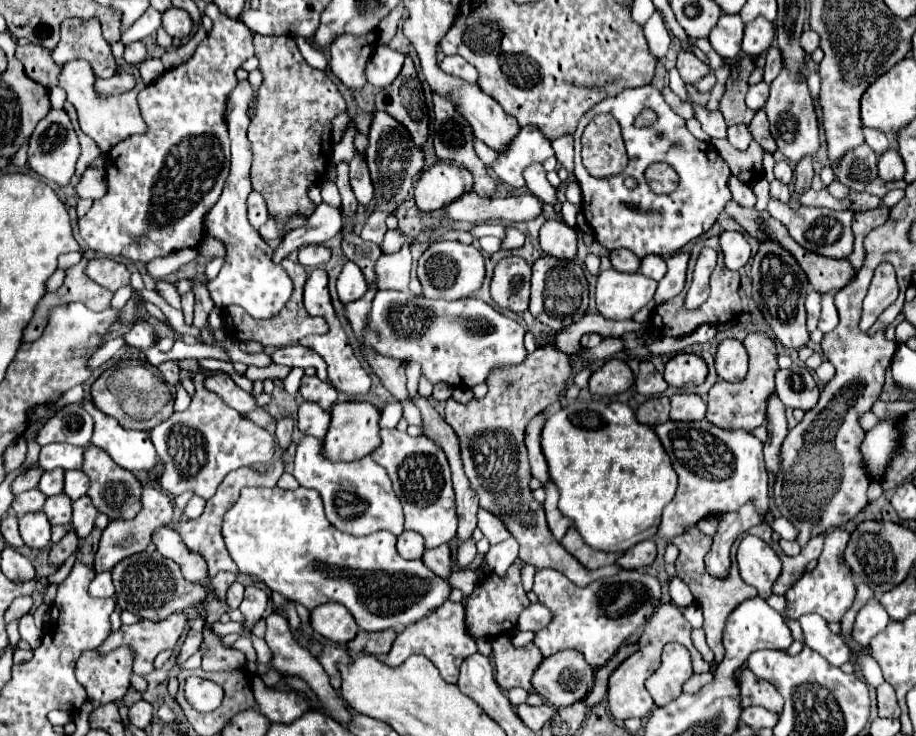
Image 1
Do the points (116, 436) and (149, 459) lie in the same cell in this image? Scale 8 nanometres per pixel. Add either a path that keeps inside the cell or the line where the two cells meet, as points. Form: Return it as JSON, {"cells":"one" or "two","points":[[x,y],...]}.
{"cells":"one","points":[[133,448]]}

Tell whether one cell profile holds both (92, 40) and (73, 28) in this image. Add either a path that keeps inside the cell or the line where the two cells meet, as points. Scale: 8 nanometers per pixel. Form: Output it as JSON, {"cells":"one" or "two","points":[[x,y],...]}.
{"cells":"one","points":[[83,31]]}

